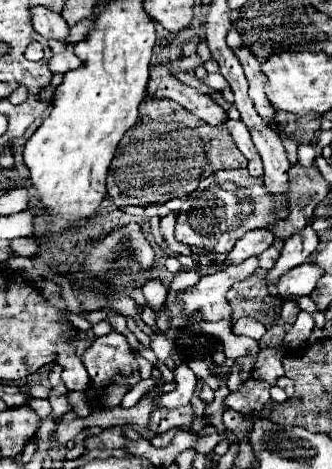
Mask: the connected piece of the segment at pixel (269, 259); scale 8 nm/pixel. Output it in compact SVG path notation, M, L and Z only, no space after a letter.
M269 247L269 249L265 249L261 255L259 255L259 265L261 265L261 269L271 269L273 265L275 265L275 259L279 257L279 251L275 249L275 247Z

